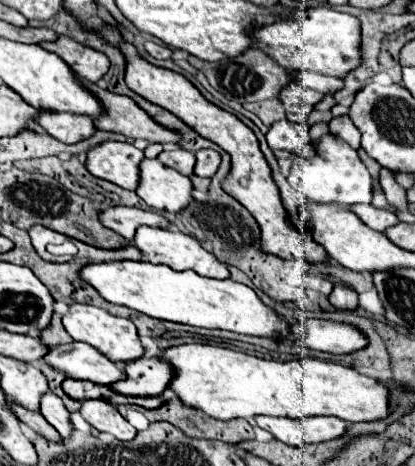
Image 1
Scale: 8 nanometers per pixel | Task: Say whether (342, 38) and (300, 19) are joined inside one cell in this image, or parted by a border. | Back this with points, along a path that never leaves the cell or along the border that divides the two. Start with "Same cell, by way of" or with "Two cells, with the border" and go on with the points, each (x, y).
Same cell, by way of (319, 29)

